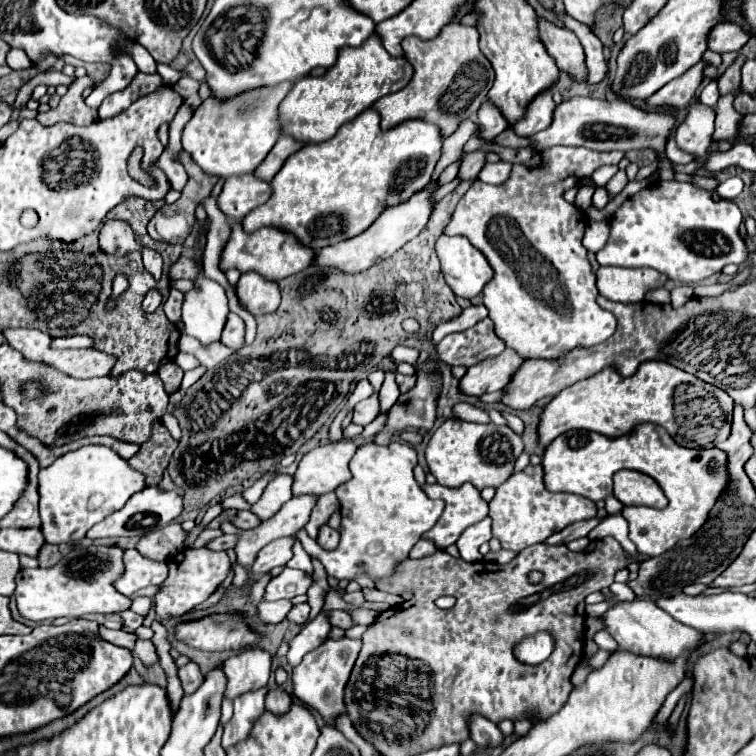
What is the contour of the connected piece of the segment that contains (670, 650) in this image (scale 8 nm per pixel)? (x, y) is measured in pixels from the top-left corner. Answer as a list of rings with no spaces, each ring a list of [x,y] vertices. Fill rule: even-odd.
[[[634,600],[634,602],[616,604],[602,618],[606,622],[606,630],[618,642],[618,650],[630,650],[636,654],[656,656],[656,658],[664,658],[664,660],[672,660],[680,652],[696,648],[702,638],[700,632],[676,622],[672,616],[668,616],[664,610],[660,610],[652,600]]]

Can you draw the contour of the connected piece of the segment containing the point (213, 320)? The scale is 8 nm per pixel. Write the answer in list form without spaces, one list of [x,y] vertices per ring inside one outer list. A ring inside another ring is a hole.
[[[200,270],[196,288],[186,292],[186,300],[182,306],[184,334],[200,340],[200,344],[204,346],[218,342],[228,312],[230,310],[224,288],[206,278]]]

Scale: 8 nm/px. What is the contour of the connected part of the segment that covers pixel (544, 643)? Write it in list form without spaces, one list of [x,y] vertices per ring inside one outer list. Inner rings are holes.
[[[538,632],[536,636],[526,636],[514,648],[518,662],[524,664],[540,664],[552,654],[552,650],[554,650],[554,640],[550,632]]]

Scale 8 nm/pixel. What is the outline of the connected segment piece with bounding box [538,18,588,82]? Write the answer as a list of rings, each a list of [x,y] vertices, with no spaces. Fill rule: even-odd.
[[[538,18],[538,28],[548,54],[556,60],[558,70],[566,72],[576,82],[584,82],[588,76],[588,68],[584,64],[584,50],[576,34],[540,18]]]

